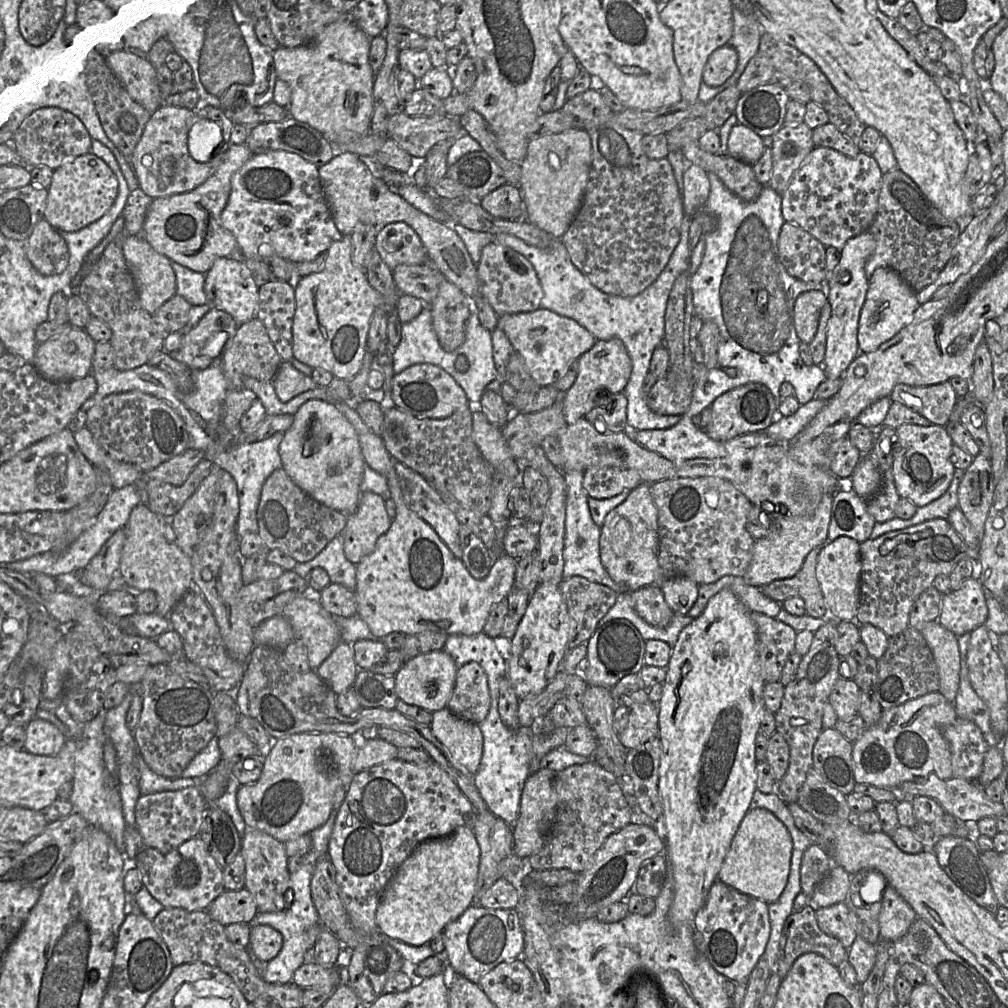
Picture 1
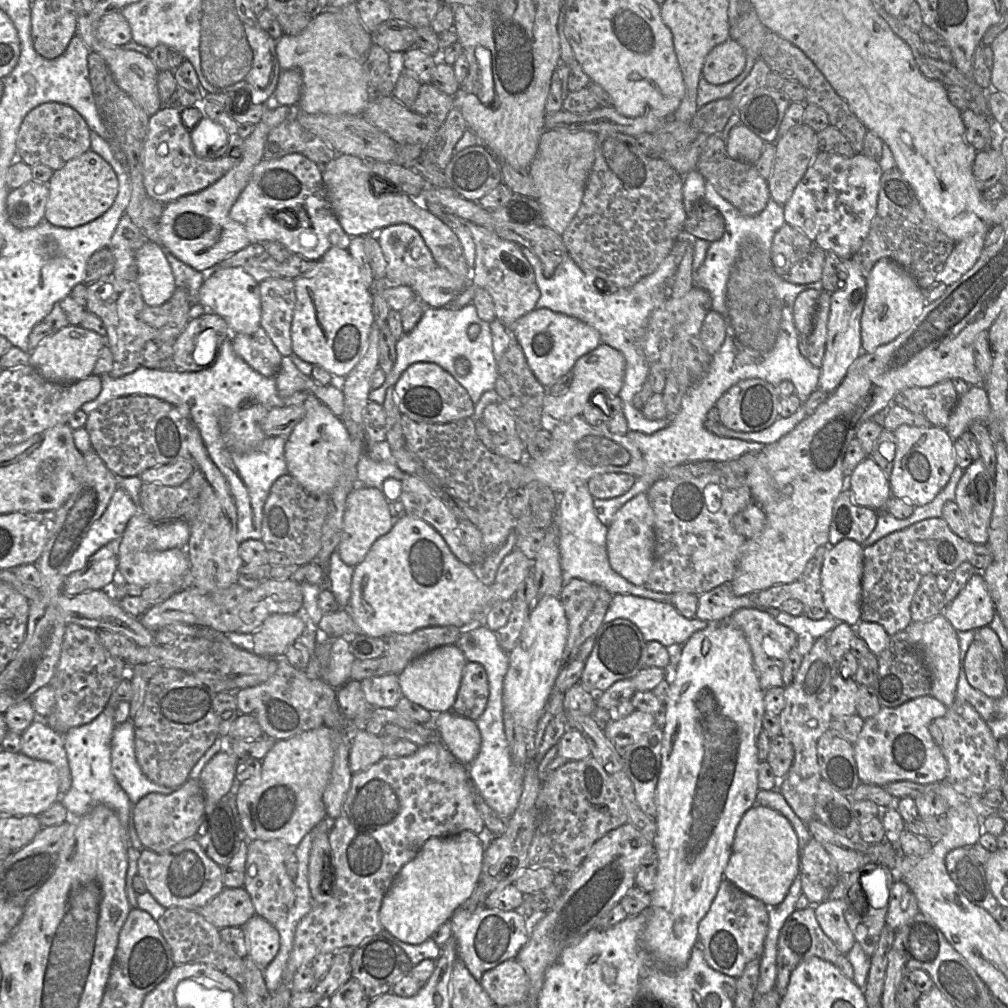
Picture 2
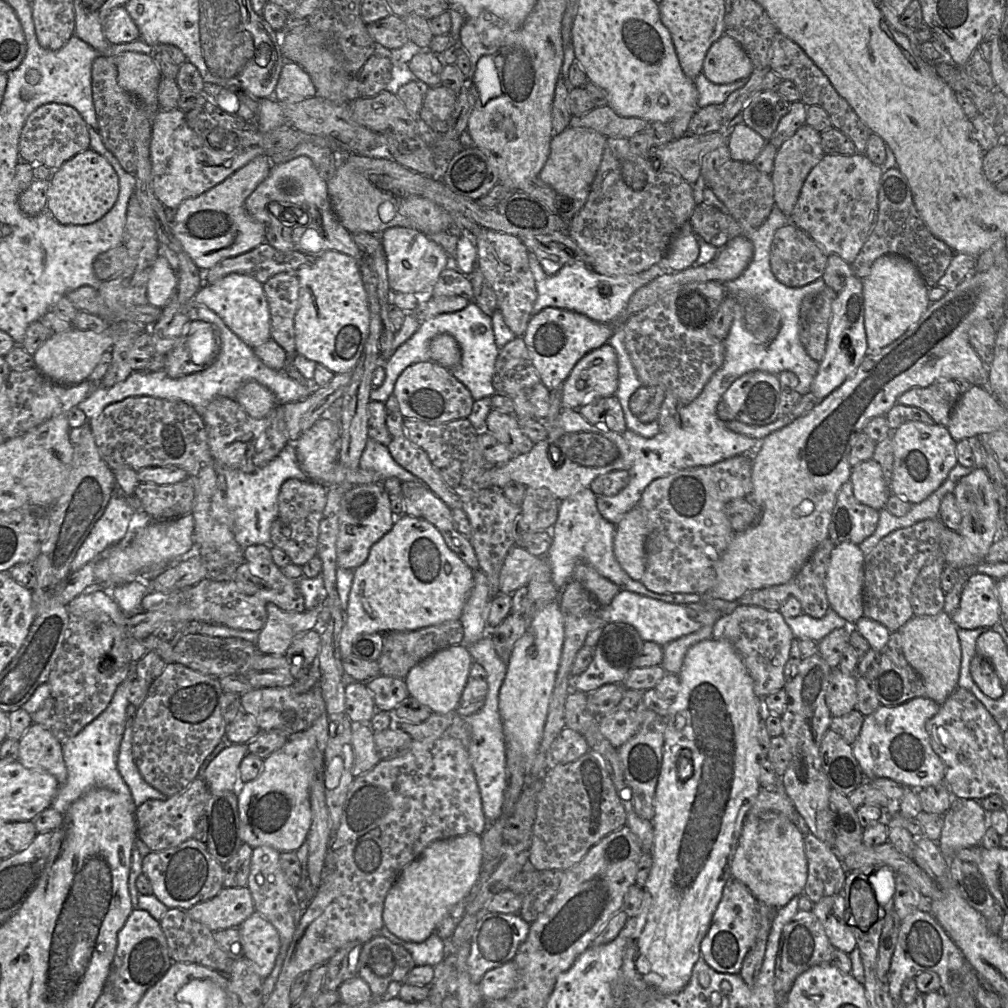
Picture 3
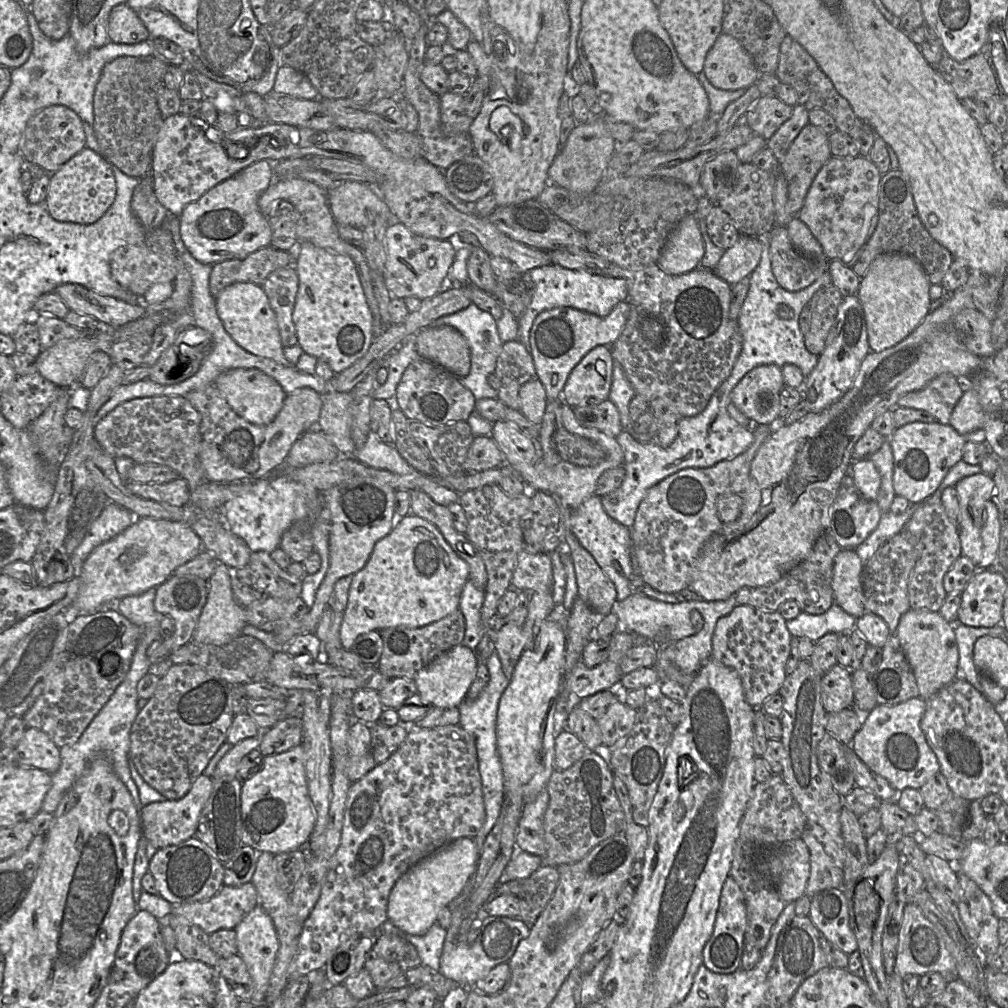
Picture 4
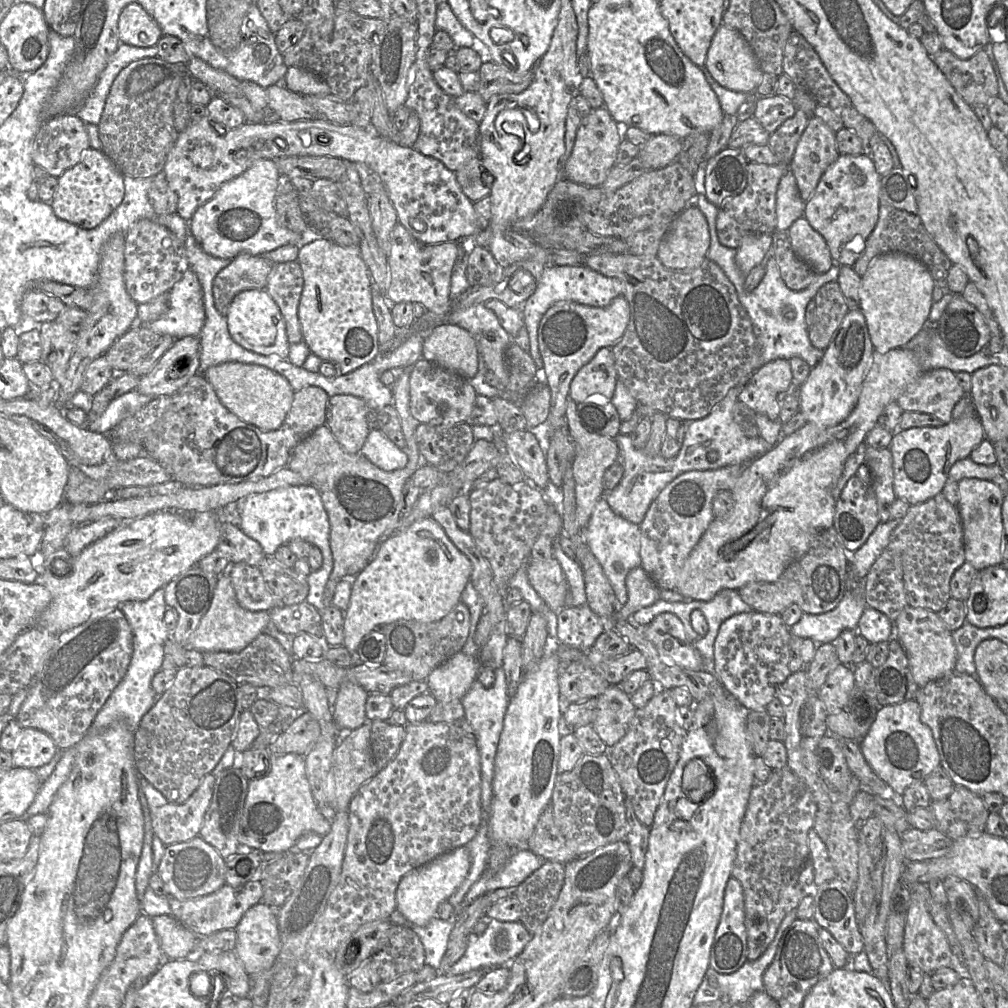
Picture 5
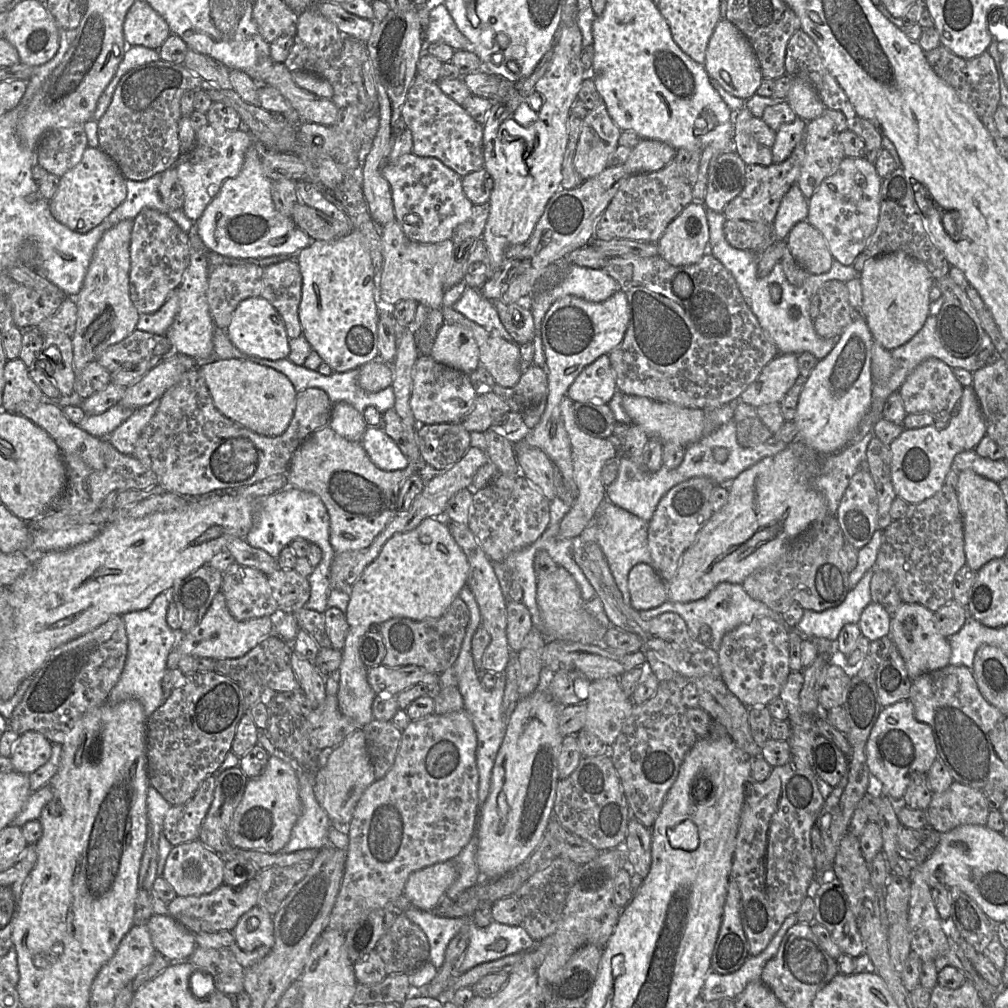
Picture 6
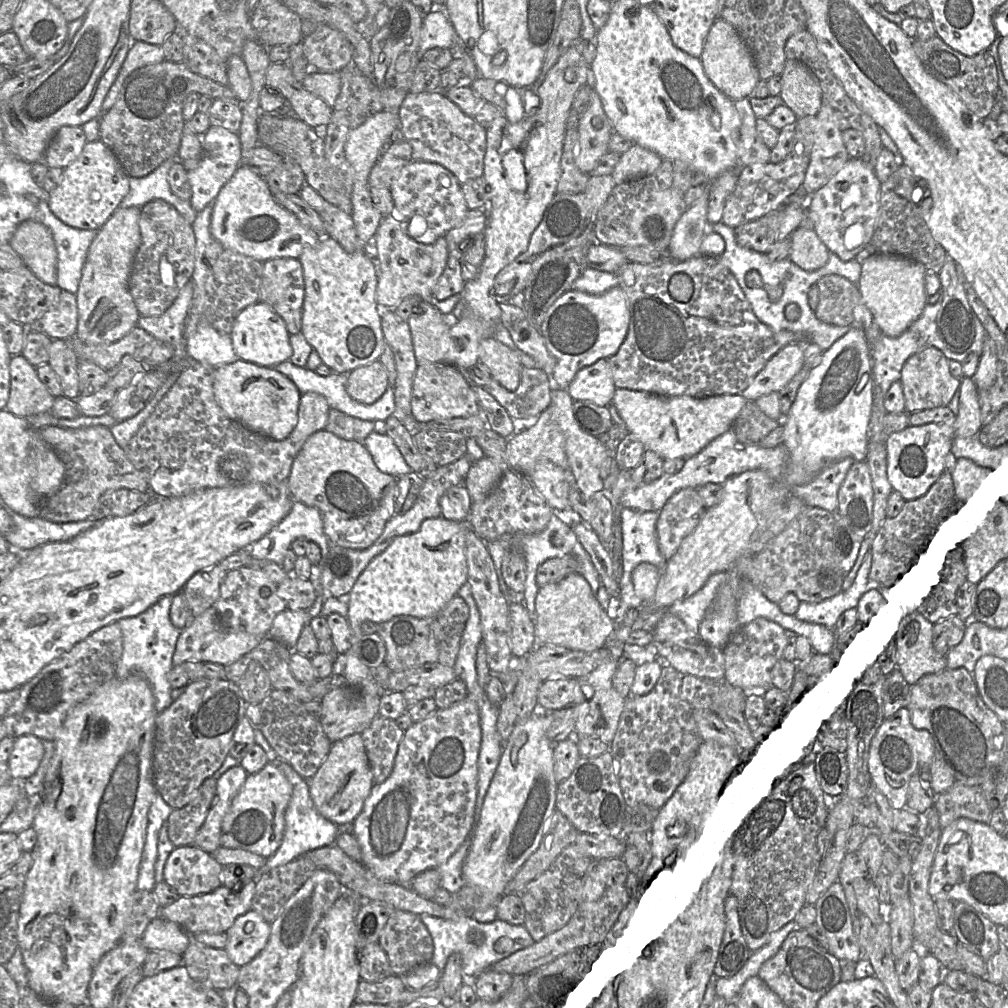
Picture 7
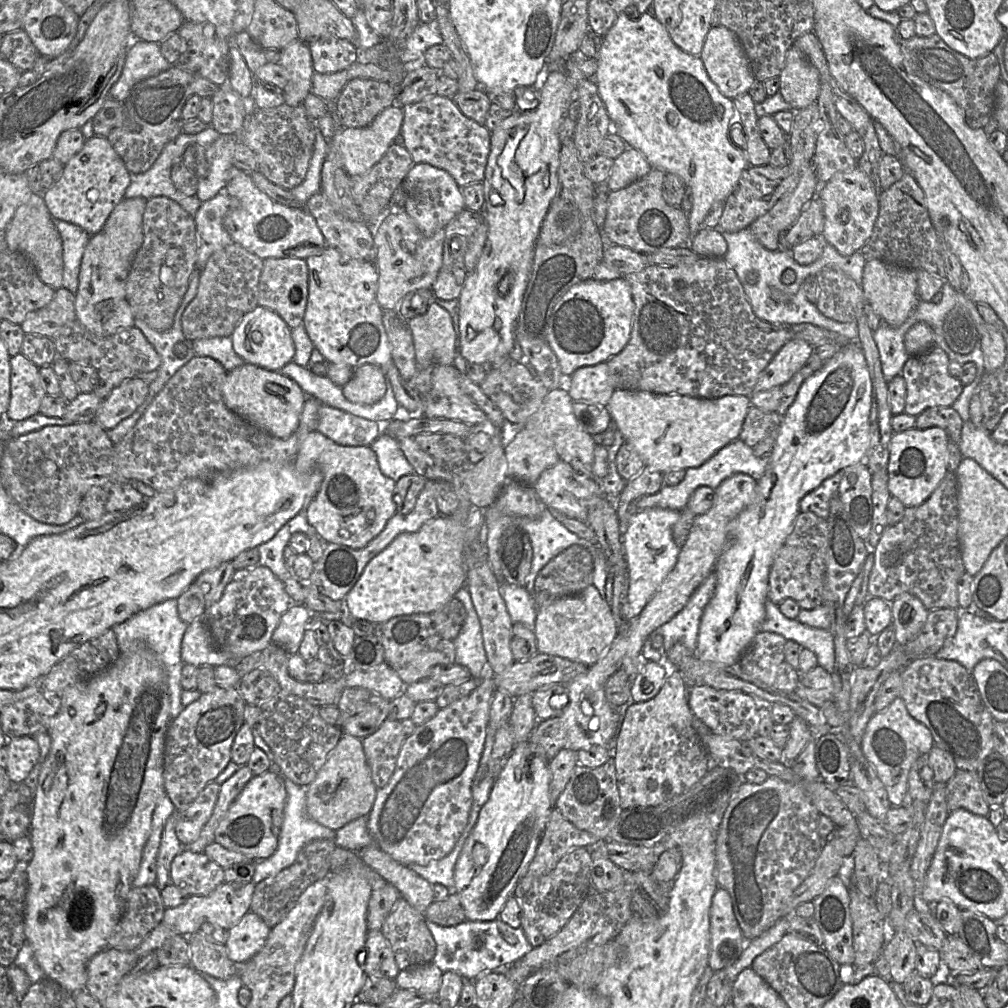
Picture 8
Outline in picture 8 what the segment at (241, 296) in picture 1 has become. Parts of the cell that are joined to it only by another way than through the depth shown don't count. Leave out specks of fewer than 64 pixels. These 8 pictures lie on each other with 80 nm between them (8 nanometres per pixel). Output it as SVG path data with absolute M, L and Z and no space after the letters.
M257 306L246 313L235 327L232 335L233 349L246 363L250 363L270 371L280 371L293 361L295 346L291 338L291 328L274 311Z

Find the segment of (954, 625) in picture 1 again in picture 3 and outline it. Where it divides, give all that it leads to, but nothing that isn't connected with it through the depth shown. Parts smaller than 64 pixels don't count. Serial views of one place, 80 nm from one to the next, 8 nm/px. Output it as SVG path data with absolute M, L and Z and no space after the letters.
M972 570L957 610L951 615L961 629L991 629L1000 622L1000 604L994 578Z

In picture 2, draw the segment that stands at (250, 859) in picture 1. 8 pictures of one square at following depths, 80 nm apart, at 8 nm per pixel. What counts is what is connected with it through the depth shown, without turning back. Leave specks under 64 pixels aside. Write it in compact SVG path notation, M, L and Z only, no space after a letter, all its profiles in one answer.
M252 840L248 841L247 849L243 887L251 897L256 914L274 924L286 918L295 902L294 882L285 865L287 852L292 848L279 840Z

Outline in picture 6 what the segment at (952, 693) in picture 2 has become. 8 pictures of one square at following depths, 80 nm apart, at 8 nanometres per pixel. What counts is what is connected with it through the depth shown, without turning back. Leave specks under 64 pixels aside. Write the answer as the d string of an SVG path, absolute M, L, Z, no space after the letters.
M903 602L892 615L889 636L901 654L911 680L950 664L949 640L937 630L934 612L921 604Z

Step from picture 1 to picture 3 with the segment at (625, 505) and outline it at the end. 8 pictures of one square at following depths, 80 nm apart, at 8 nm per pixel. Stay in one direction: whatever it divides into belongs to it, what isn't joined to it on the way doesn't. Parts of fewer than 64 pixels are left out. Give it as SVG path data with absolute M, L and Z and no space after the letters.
M639 506L627 512L616 524L614 555L621 568L635 581L640 581L646 567L645 542L647 524Z

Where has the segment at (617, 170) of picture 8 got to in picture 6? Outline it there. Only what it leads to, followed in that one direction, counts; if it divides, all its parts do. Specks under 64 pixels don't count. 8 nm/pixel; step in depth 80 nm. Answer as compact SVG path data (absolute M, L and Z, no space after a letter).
M642 139L623 164L629 175L658 171L676 156L677 150L671 145L653 139Z

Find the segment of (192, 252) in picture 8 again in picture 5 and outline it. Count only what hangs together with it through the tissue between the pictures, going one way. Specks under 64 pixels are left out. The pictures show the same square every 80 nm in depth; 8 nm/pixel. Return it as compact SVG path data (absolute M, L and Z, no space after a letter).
M148 219L136 222L125 236L124 280L132 300L137 304L144 304L163 293L169 293L189 269L185 242L165 226Z

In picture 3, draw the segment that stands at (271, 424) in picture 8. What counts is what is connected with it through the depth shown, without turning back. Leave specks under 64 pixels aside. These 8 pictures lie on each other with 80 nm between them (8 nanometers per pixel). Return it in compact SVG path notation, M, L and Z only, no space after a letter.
M256 381L245 383L236 393L236 402L253 418L265 417L278 405L274 394Z

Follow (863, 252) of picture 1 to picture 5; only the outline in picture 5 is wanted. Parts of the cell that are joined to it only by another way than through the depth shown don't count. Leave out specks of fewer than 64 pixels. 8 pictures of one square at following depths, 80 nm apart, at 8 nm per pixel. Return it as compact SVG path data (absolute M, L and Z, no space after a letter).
M849 310L824 350L819 363L812 368L800 387L799 411L807 422L821 427L835 426L844 421L855 408L864 378L873 359L874 347L861 310Z

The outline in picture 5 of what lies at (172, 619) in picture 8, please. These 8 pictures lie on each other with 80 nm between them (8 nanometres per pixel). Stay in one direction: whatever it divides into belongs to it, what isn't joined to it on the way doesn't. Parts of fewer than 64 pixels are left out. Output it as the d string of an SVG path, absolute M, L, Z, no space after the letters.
M157 589L146 600L131 600L118 607L128 620L133 632L133 653L127 672L96 714L89 732L100 732L116 721L124 721L136 731L143 716L153 707L159 696L151 686L154 675L161 670L164 660L164 643L170 638L164 623L167 610L164 589Z

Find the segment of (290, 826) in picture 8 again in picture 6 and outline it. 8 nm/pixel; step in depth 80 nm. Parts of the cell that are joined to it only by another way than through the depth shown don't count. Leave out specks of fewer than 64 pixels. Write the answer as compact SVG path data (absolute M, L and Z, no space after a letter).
M290 759L289 764L298 777L302 813L293 827L289 842L280 852L320 850L329 845L328 834L333 823L314 794L313 777L315 774L304 771L293 759Z

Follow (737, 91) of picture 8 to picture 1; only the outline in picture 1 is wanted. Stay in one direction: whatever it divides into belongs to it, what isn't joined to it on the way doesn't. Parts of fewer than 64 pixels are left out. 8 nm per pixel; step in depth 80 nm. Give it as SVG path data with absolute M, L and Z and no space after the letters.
M730 44L716 49L708 58L702 73L702 82L710 87L723 85L735 72L738 54Z

